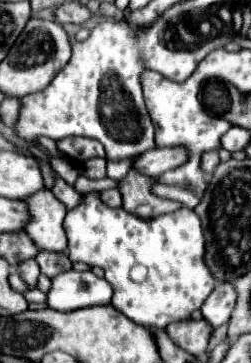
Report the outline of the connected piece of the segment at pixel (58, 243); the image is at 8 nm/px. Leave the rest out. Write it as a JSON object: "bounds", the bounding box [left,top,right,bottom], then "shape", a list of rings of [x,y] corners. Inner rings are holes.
{"bounds":[25,189,67,253],"shape":[[[47,189],[31,195],[27,199],[31,219],[25,227],[33,243],[43,251],[65,253],[67,251],[67,237],[63,231],[65,219],[65,205]]]}

